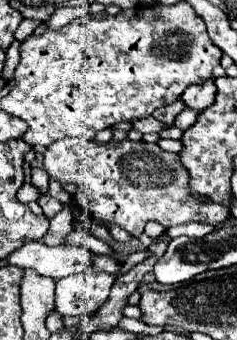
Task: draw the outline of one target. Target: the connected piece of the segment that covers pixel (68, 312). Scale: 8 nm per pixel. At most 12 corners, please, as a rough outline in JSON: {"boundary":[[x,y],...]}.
{"boundary":[[96,268],[56,282],[56,310],[86,316],[110,296],[114,276]]}

